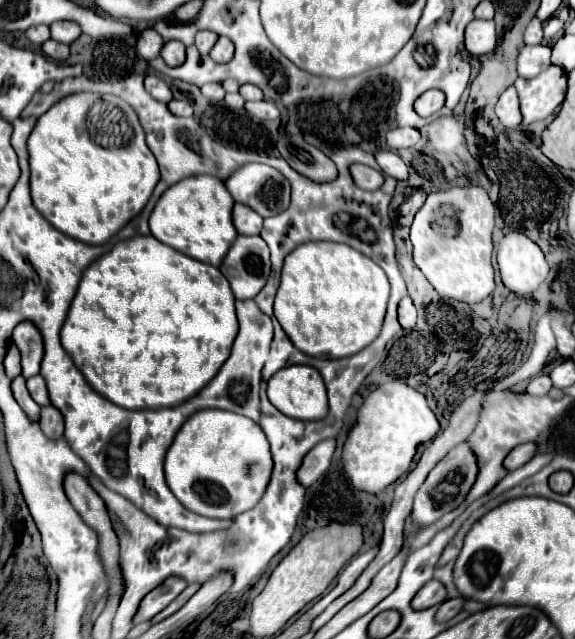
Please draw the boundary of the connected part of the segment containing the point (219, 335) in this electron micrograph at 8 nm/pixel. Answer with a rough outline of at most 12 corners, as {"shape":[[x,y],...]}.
{"shape":[[138,235],[84,271],[60,341],[124,409],[228,359],[216,267]]}

